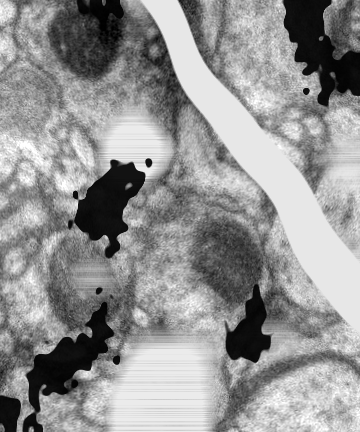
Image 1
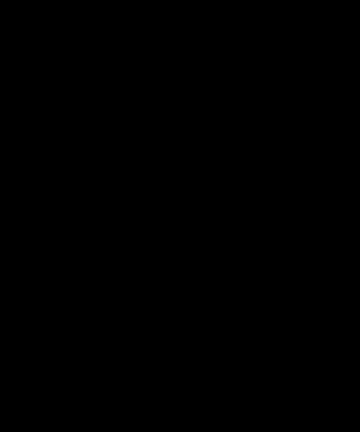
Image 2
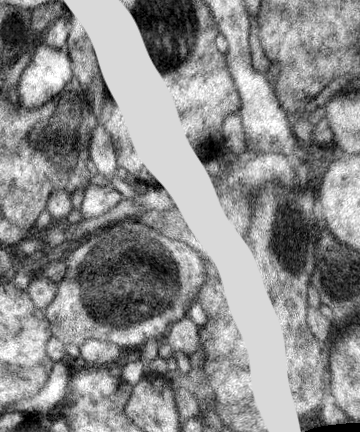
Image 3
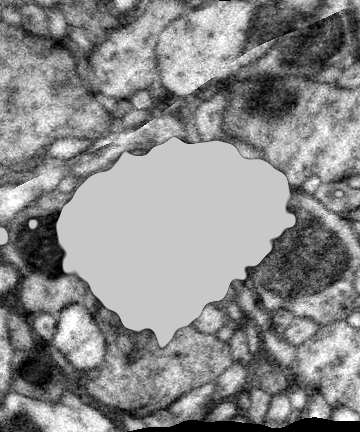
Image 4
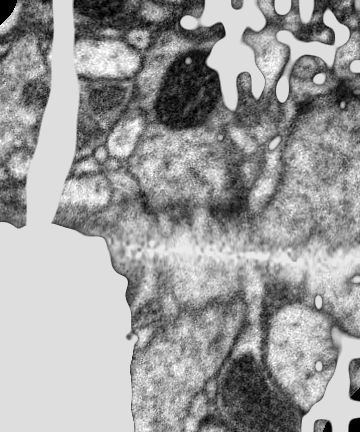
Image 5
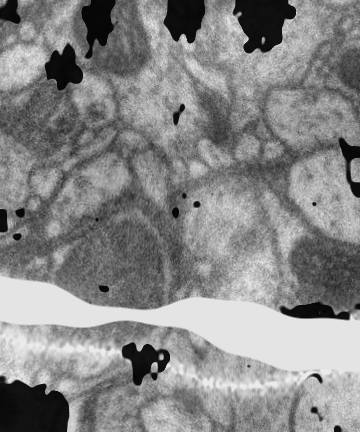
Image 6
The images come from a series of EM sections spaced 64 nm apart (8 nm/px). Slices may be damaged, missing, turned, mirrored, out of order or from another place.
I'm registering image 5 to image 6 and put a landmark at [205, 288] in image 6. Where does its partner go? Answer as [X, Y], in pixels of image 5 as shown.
[161, 335]

